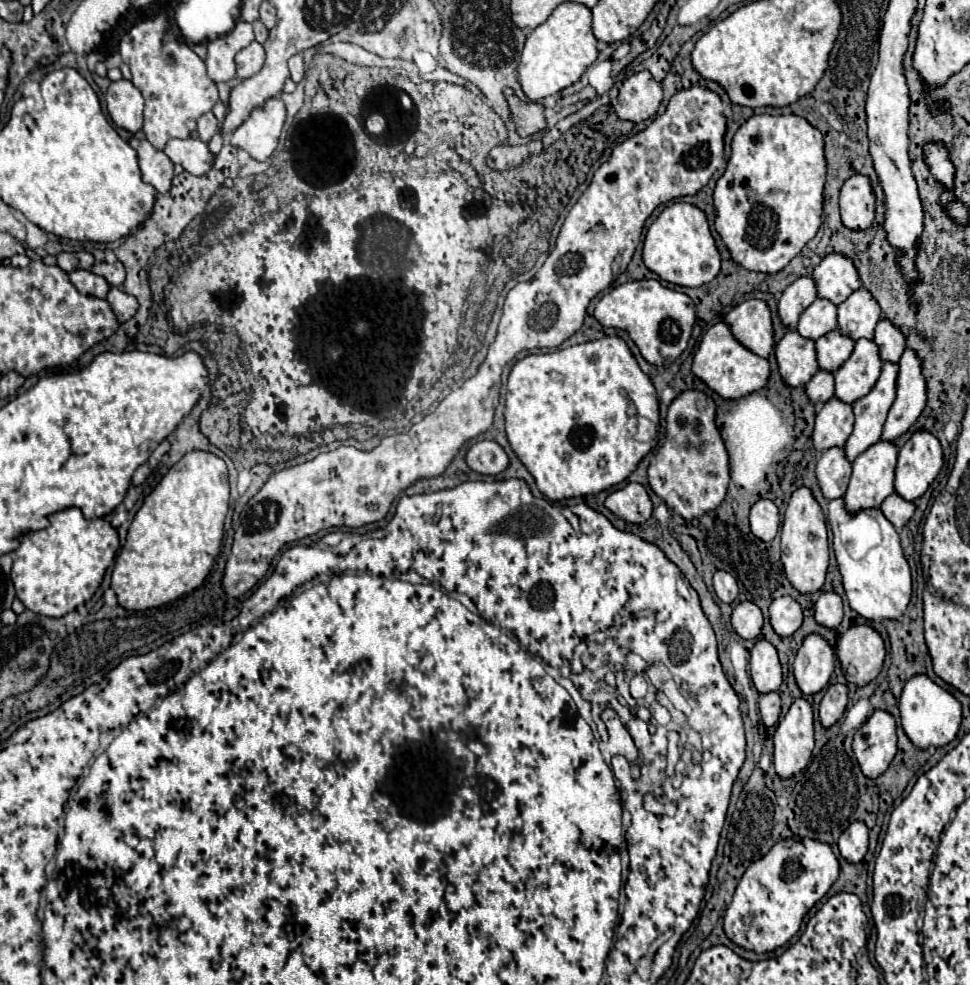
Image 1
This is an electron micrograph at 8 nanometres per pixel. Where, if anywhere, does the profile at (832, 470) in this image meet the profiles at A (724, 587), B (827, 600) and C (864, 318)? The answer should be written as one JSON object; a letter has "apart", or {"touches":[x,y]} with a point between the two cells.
{"A":"apart","B":"apart","C":"apart"}

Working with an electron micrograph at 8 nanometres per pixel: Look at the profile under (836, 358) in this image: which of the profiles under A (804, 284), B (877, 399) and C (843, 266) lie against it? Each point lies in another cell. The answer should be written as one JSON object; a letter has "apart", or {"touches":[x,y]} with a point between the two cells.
{"A":"apart","B":"apart","C":"apart"}

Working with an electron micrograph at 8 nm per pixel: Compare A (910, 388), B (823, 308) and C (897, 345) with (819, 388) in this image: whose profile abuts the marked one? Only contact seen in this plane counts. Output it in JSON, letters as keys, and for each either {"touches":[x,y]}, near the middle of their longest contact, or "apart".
{"A":"apart","B":"apart","C":"apart"}

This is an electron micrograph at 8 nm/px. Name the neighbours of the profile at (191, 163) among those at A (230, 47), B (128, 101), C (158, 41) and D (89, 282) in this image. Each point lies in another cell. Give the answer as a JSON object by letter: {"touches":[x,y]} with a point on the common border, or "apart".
{"A":"apart","B":"apart","C":{"touches":[175,137]},"D":"apart"}

